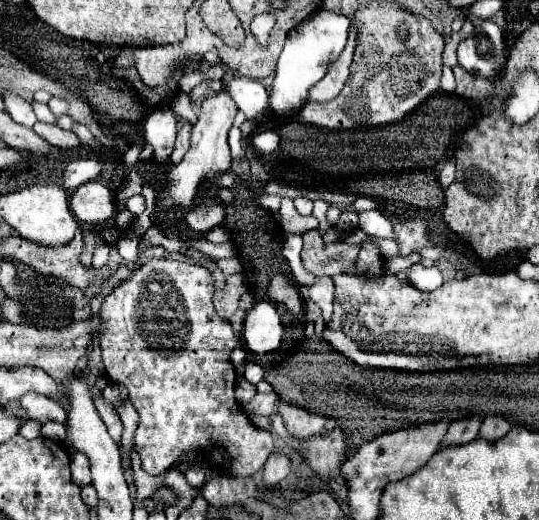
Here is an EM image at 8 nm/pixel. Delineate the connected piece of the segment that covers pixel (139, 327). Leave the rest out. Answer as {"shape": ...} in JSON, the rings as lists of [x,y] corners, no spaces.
{"shape":[[[153,259],[129,281],[115,287],[101,305],[99,315],[105,329],[99,341],[105,371],[113,383],[127,389],[129,401],[139,413],[135,447],[141,457],[141,467],[149,475],[171,469],[173,463],[189,451],[211,455],[223,449],[221,463],[225,463],[225,473],[229,477],[253,477],[275,449],[271,433],[255,427],[235,401],[233,389],[237,373],[229,361],[229,353],[235,349],[233,325],[231,321],[221,321],[213,307],[213,283],[213,275],[201,265]]]}

